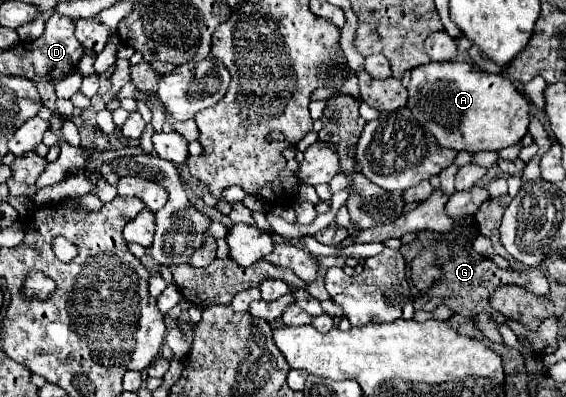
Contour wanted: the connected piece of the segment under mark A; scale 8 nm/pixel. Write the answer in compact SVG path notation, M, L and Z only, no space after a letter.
M429 62L411 70L407 108L443 148L455 152L499 152L527 134L531 102L503 74L489 74L467 62Z

